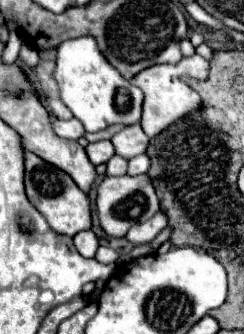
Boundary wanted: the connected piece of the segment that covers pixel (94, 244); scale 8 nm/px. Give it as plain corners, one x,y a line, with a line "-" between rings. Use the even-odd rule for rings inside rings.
86,230
86,232
78,232
74,236
74,246
78,248
78,252
84,256
84,258
94,258
96,250
98,250
98,238
92,230

